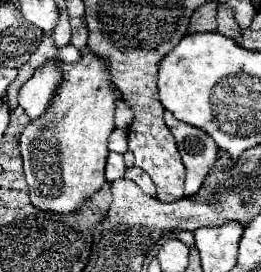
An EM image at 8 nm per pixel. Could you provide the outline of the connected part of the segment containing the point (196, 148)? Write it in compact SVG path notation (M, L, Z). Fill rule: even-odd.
M164 111L164 123L172 131L178 151L182 155L186 167L186 183L184 183L184 197L192 197L204 183L210 167L218 157L218 145L212 141L208 133L188 123L178 121L170 111Z

